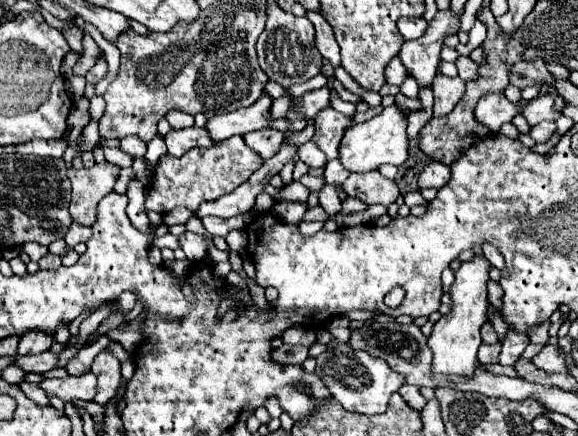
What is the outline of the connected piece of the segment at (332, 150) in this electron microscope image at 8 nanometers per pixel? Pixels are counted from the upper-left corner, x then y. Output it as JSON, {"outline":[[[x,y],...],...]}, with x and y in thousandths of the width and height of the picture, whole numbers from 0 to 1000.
{"outline":[[[576,245],[559,250],[545,268],[545,310],[538,323],[545,323],[552,333],[552,342],[562,351],[566,369],[587,360],[587,328],[604,287],[607,287],[607,273],[583,259]]]}

